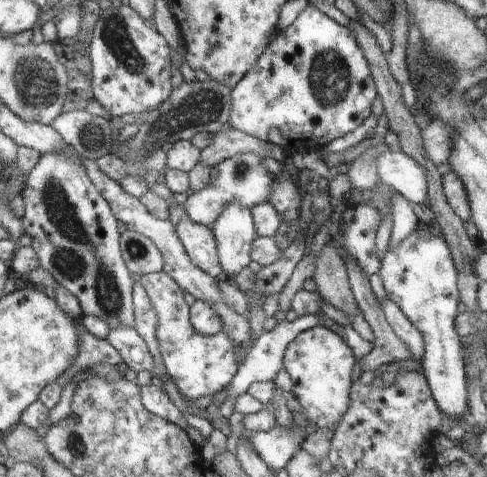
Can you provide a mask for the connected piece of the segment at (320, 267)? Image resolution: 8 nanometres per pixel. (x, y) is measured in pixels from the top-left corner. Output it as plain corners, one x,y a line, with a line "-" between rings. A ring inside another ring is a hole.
329,243
325,245
318,257
315,274
312,279
317,283
316,291
319,292
321,297
342,311
350,320
351,325
354,316
359,311
359,307
351,292
347,271
345,270
345,261

